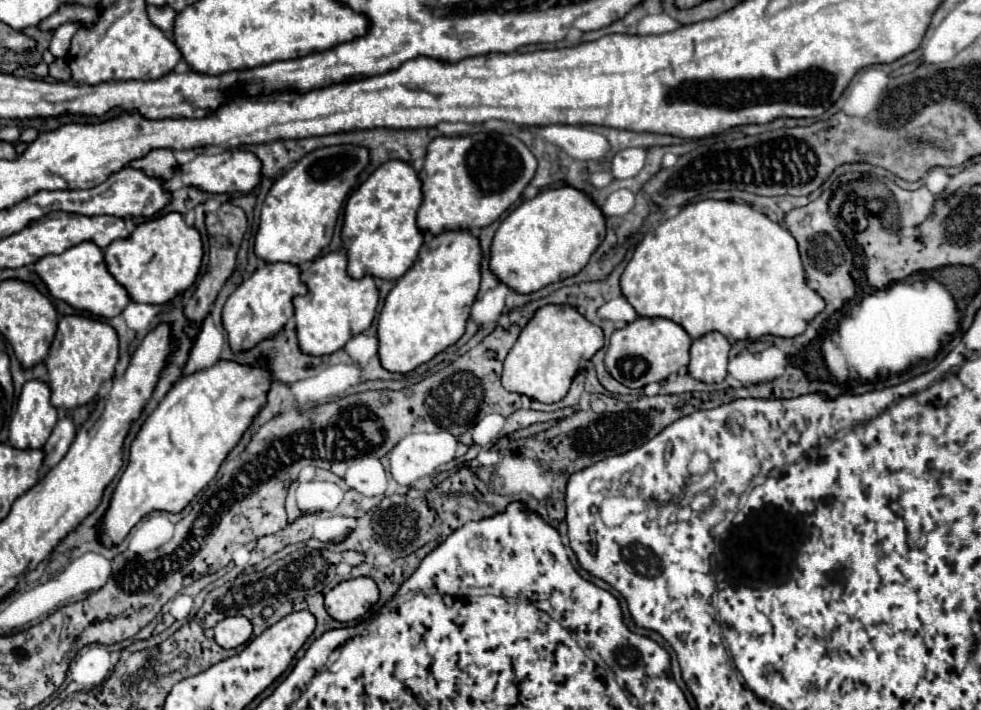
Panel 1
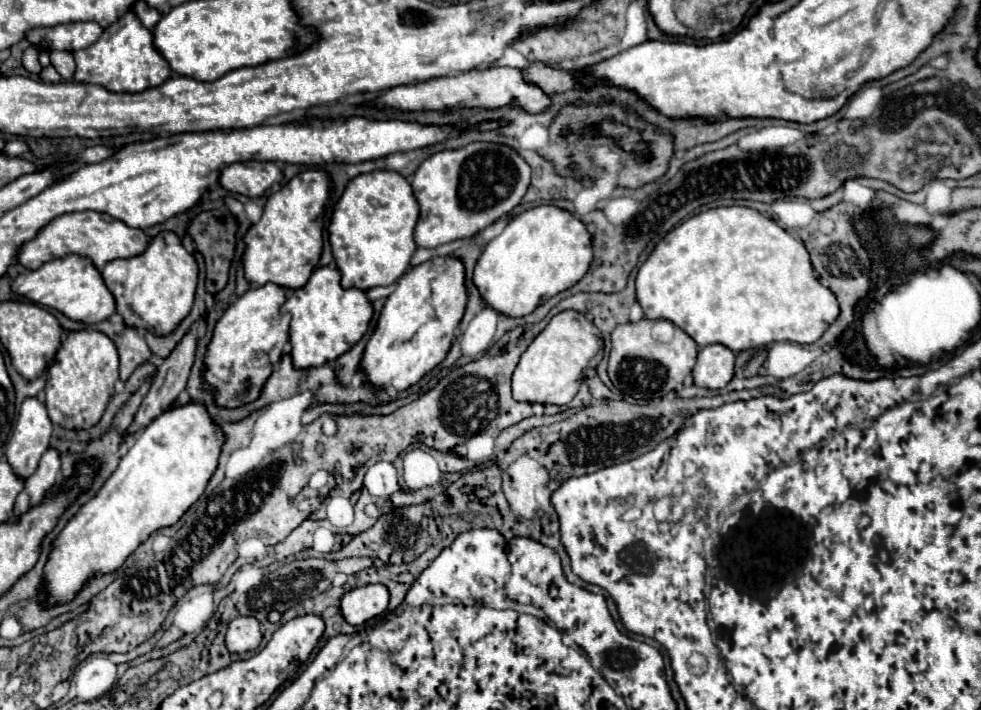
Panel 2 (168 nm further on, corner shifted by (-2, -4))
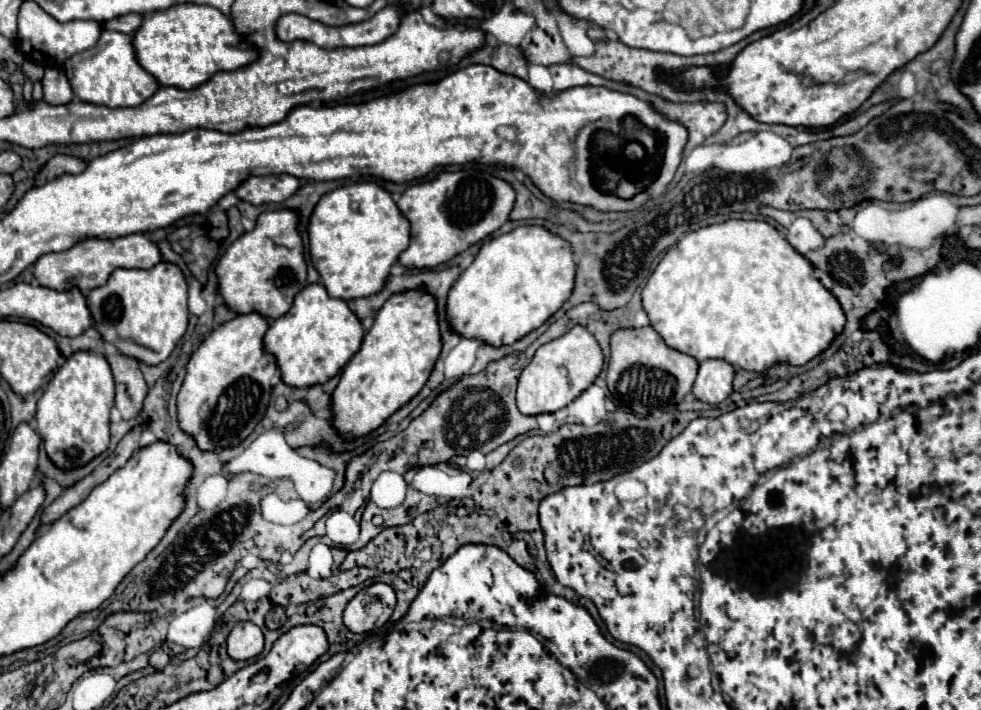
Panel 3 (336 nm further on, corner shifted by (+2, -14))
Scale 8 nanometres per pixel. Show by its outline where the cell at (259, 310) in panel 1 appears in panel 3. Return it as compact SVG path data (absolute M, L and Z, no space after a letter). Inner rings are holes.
M240 314L232 318L230 322L222 324L218 330L214 330L190 356L190 362L186 366L186 376L182 382L182 388L178 392L176 400L176 412L178 412L178 424L180 430L186 432L196 440L196 446L204 452L210 452L214 448L232 448L238 446L242 440L246 440L256 424L266 414L266 406L270 402L270 388L272 378L276 374L276 360L270 354L264 354L264 334L268 330L268 322L260 314Z

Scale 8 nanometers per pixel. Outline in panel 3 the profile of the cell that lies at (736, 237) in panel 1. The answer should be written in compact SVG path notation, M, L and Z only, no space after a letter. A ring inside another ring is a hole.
M726 220L686 234L666 252L656 272L648 278L642 304L650 326L670 348L690 354L698 362L720 358L756 374L778 362L790 366L810 362L832 344L846 324L840 302L814 278L812 264L774 226L758 220Z

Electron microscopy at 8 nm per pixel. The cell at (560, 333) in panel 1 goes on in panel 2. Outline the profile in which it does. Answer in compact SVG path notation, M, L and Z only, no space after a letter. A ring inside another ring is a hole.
M564 310L556 316L552 316L548 326L530 342L526 352L520 356L520 362L512 374L512 396L514 396L514 400L538 402L538 404L556 404L556 406L568 404L578 392L578 386L584 378L586 366L592 362L594 356L596 356L596 360L600 358L602 348L604 348L604 342L602 342L600 330L584 314L580 314L576 310Z

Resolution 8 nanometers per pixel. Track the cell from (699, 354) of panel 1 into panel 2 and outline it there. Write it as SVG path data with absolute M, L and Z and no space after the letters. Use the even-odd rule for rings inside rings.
M722 344L700 348L694 366L694 384L708 390L724 388L734 376L734 352Z

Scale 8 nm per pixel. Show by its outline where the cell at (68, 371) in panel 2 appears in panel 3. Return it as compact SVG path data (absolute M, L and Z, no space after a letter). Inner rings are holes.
M76 352L58 368L52 376L46 392L38 400L36 422L38 434L44 440L44 448L52 464L60 470L74 470L86 466L90 460L100 456L110 444L110 408L114 406L114 380L108 362L96 352Z

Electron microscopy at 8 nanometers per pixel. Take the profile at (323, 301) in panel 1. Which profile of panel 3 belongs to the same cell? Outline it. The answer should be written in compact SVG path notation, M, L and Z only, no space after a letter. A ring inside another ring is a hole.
M308 284L296 296L292 308L274 320L264 336L264 350L276 358L282 382L292 388L308 388L334 378L358 352L364 330L344 300L330 298L320 284Z

